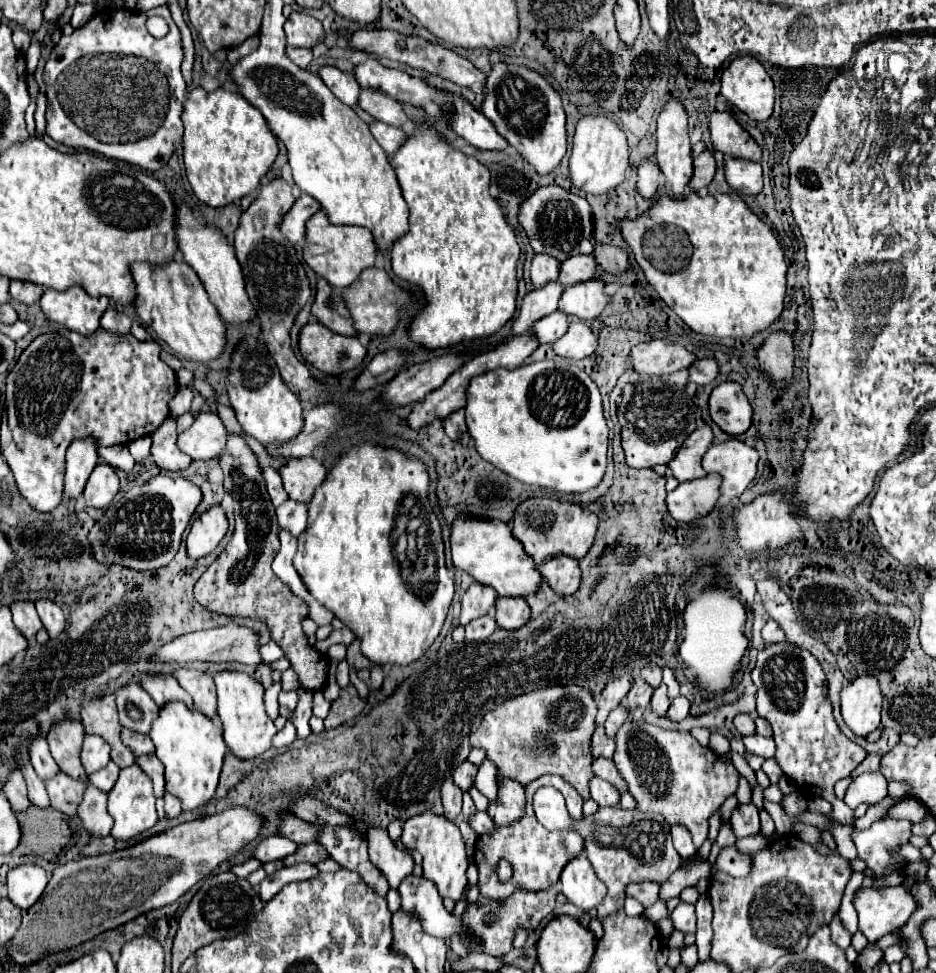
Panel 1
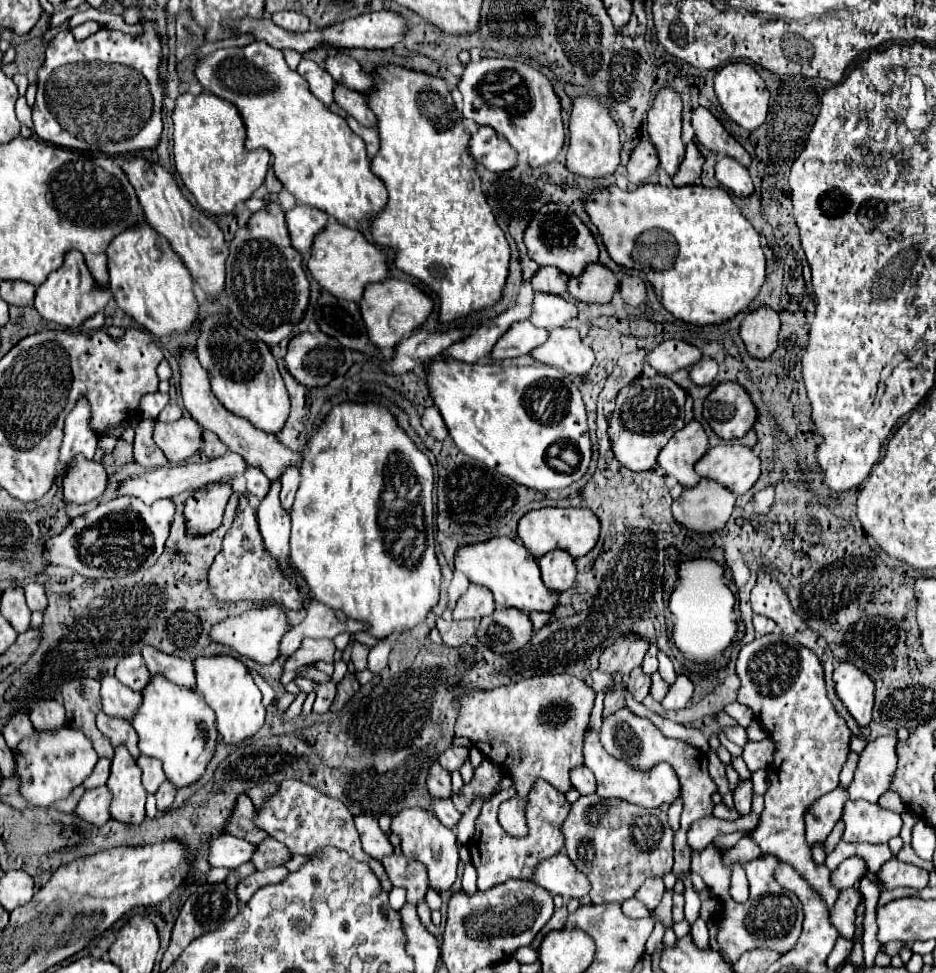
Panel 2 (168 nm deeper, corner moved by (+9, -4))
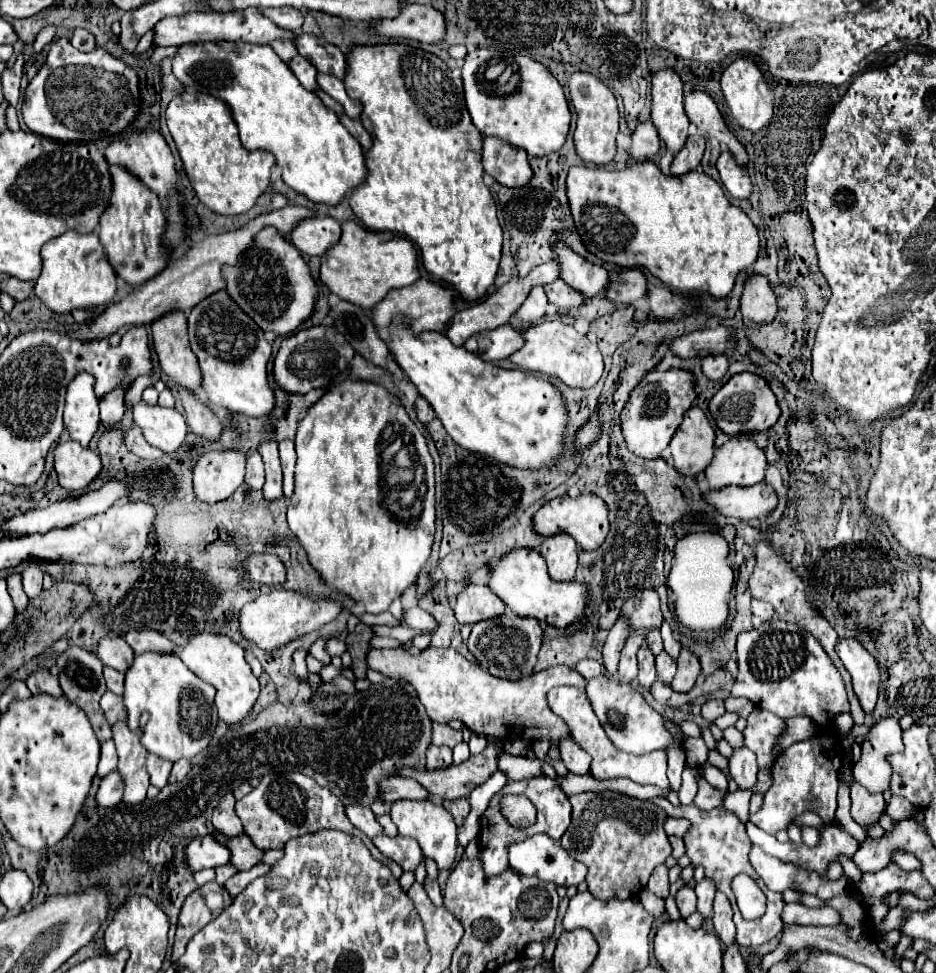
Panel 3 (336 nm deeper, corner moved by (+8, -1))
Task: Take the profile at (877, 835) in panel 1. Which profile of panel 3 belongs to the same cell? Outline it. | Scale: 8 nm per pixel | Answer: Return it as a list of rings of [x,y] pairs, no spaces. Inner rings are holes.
[[[858,783],[850,789],[852,797],[852,817],[868,833],[868,829],[880,823],[880,817],[886,813],[886,801],[882,795],[868,795]]]

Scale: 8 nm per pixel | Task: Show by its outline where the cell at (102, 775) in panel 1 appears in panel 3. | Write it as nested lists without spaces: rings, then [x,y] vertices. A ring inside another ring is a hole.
[[[104,741],[102,743],[102,755],[100,755],[100,763],[98,763],[98,777],[104,777],[108,775],[110,771],[116,769],[116,763],[118,763],[118,755],[116,755],[116,747],[114,747],[114,741]]]

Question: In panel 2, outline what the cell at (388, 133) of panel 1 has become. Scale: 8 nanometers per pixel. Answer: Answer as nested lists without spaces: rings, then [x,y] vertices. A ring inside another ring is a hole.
[[[347,116],[345,120],[347,120],[349,128],[365,142],[365,146],[367,146],[367,156],[373,158],[373,156],[379,152],[379,134],[377,134],[377,130],[375,130],[375,128],[365,128],[365,126],[361,126],[361,124],[359,124],[355,118],[351,118],[351,116]]]

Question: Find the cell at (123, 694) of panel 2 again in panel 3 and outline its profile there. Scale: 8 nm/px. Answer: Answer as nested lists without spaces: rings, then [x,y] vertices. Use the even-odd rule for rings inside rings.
[[[104,667],[104,679],[106,679],[106,687],[114,695],[124,693],[124,673],[116,673],[116,669],[112,669],[112,667]]]

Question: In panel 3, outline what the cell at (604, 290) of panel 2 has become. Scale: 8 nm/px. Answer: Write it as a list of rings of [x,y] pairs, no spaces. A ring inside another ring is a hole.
[[[624,269],[610,275],[610,285],[606,289],[606,299],[616,303],[636,303],[646,297],[646,277],[638,269]]]

